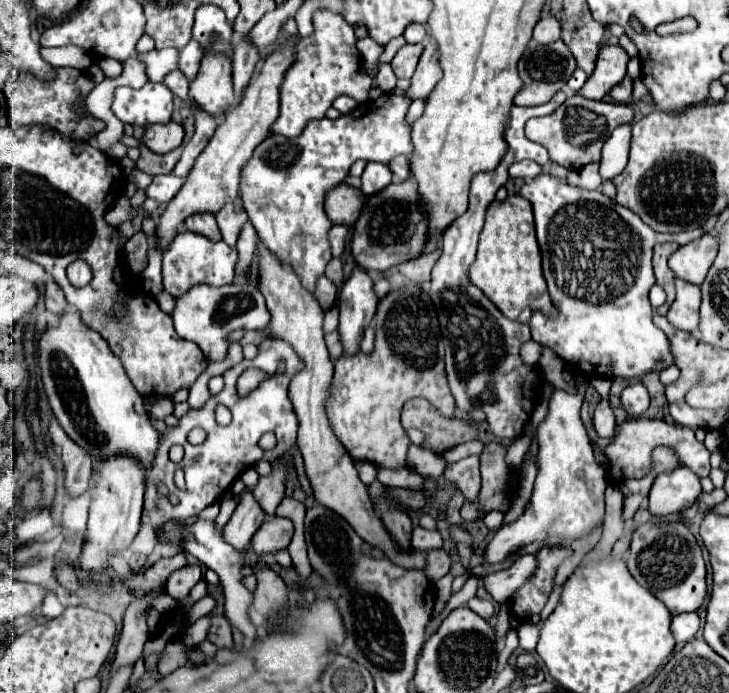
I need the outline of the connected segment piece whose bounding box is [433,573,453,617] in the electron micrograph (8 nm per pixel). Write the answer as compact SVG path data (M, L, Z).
M447 573L445 577L441 577L435 585L437 585L437 605L435 605L435 615L439 615L445 607L445 603L449 601L449 591L451 591L451 583L453 583L453 573Z

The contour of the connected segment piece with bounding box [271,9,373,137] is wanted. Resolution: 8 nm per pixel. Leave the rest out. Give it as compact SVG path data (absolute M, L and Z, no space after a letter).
M317 9L313 13L315 33L311 37L297 41L295 63L285 71L283 83L279 87L281 93L281 113L273 123L271 133L283 137L297 137L309 121L323 119L333 99L339 95L349 95L357 103L365 103L367 91L373 81L369 75L359 75L359 51L355 47L355 31L341 13L333 13L329 9Z

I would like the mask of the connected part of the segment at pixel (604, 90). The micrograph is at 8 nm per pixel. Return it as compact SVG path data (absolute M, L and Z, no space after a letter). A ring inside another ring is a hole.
M605 45L599 51L595 71L581 87L581 95L587 99L603 99L627 73L629 55L621 47Z

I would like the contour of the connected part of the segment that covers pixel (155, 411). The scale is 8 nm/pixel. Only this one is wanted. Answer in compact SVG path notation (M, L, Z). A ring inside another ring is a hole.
M167 399L157 401L155 405L151 405L151 407L149 407L149 417L151 417L151 419L163 421L163 419L165 419L165 417L169 417L169 415L173 415L173 403L171 403L171 401L167 401Z

